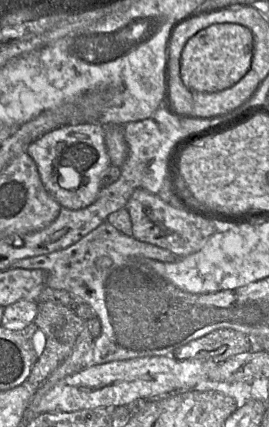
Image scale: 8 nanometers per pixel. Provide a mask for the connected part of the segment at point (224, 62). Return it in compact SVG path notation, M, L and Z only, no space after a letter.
M239 24L210 25L192 36L180 56L180 75L184 85L197 92L218 92L238 83L249 71L253 58L252 32Z

